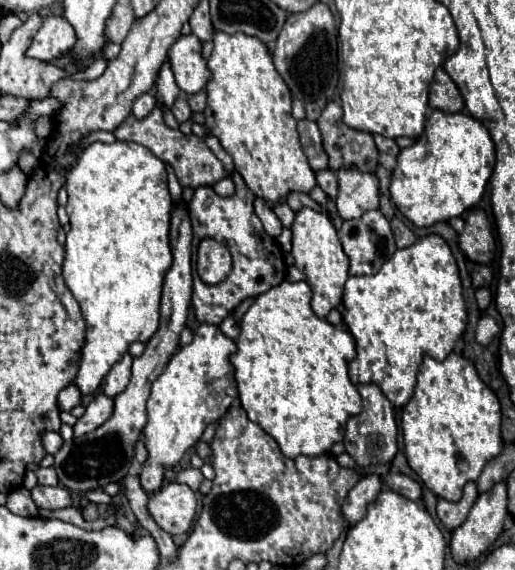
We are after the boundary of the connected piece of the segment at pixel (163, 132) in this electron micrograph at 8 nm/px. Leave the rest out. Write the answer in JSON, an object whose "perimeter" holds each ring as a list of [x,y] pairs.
{"perimeter":[[[157,107],[143,119],[135,119],[133,115],[129,115],[113,133],[119,141],[133,141],[133,143],[139,143],[139,145],[145,145],[147,149],[151,149],[161,161],[169,163],[175,173],[177,173],[177,179],[183,187],[199,187],[199,185],[213,185],[217,183],[219,179],[223,179],[227,173],[221,165],[221,161],[211,153],[211,149],[205,145],[203,137],[198,137],[194,134],[184,135],[178,129],[171,129],[165,125],[161,113],[157,113]]]}

